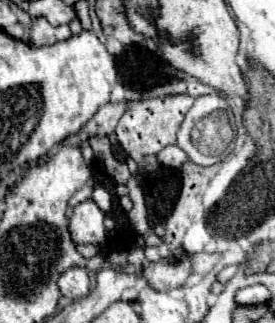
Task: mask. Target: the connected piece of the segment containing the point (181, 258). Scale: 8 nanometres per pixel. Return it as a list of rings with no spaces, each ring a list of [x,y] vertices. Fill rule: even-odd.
[[[182,247],[172,249],[170,257],[166,259],[144,265],[144,277],[158,291],[182,287],[190,275],[192,275],[192,255]]]

